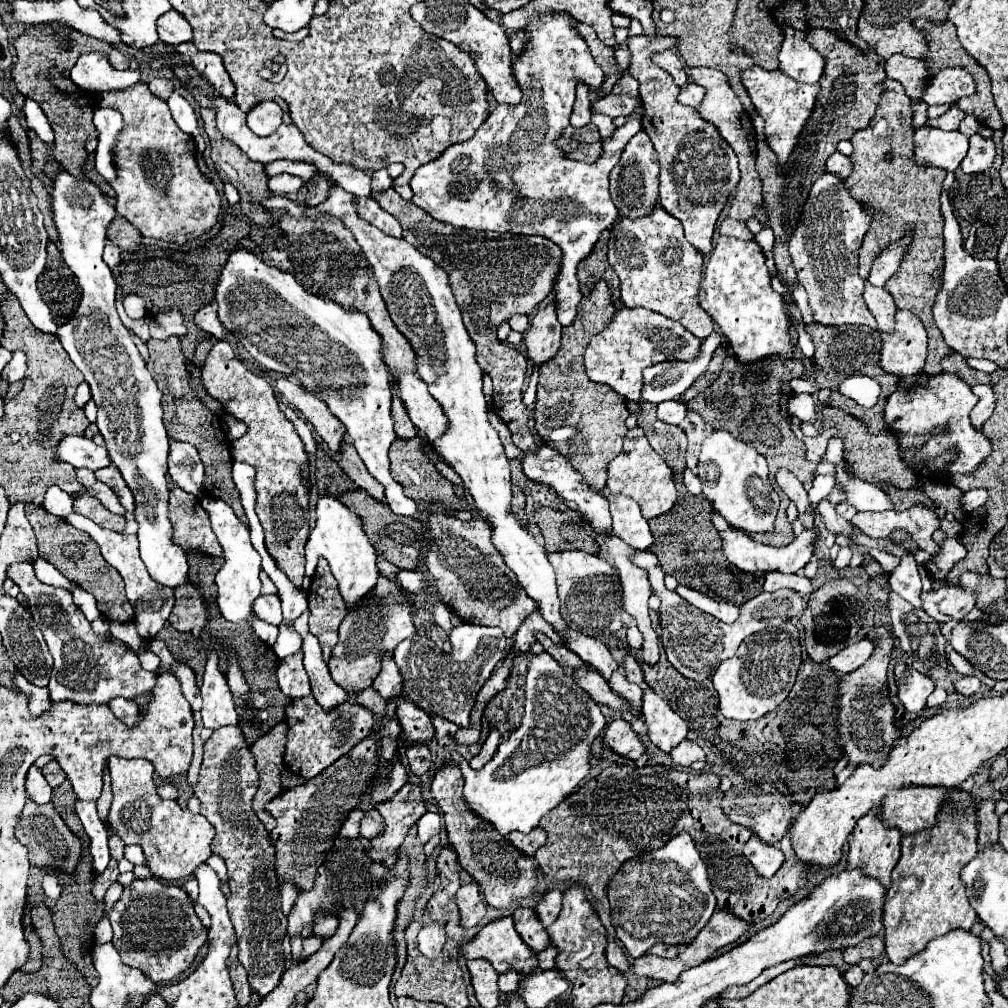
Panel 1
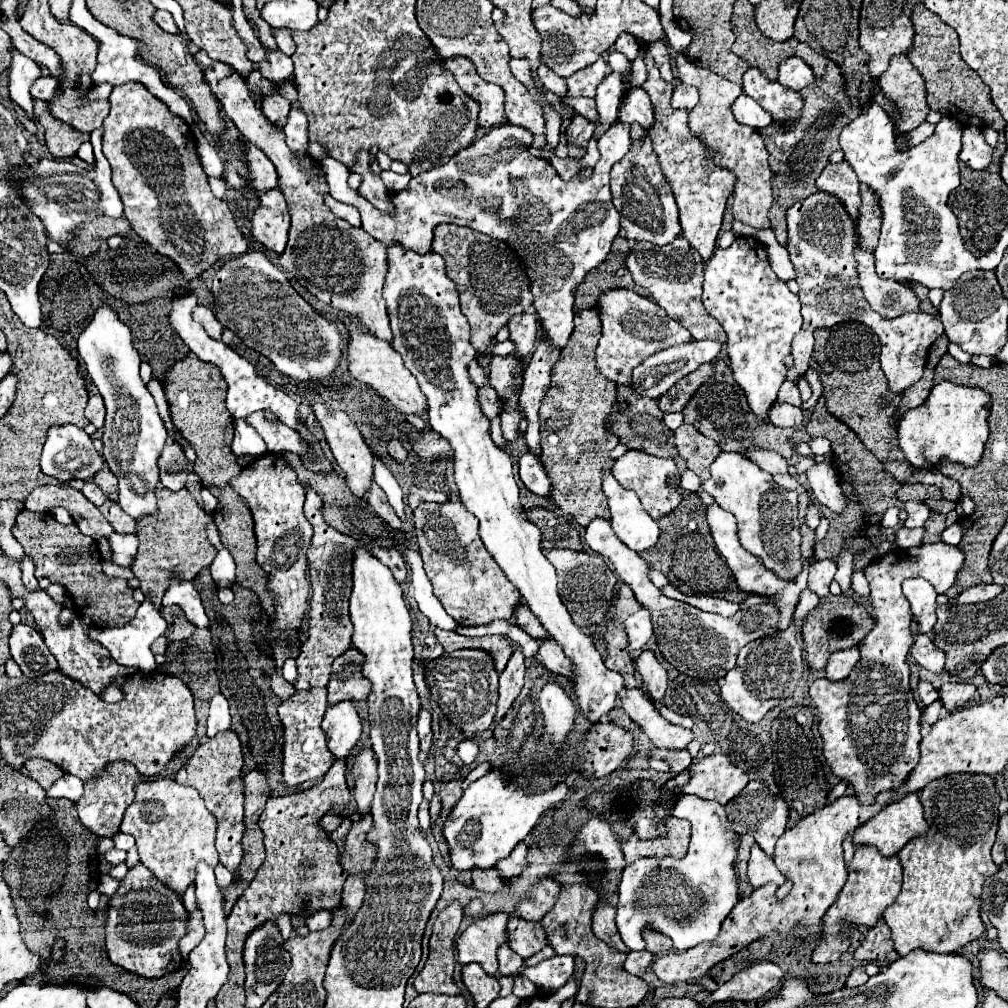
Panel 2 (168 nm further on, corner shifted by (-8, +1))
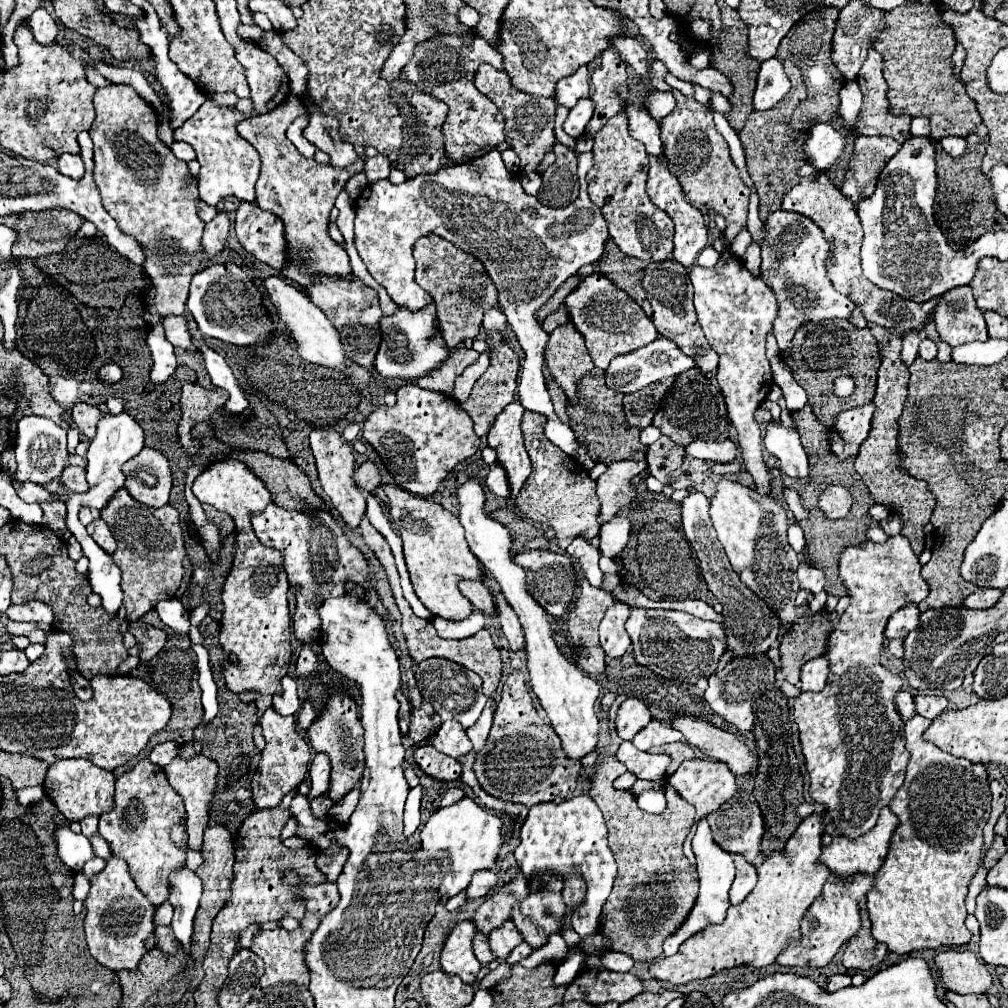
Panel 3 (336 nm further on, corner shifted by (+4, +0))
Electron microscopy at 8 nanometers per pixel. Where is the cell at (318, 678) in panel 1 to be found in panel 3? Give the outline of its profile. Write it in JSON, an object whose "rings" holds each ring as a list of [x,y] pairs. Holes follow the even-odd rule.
{"rings":[[[315,753],[311,765],[309,765],[309,777],[311,777],[311,791],[309,797],[319,797],[329,789],[329,773],[331,763],[327,753]]]}

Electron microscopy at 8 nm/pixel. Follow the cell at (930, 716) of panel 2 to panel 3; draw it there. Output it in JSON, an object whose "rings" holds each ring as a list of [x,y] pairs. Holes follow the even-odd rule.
{"rings":[[[921,715],[905,721],[905,747],[911,759],[905,783],[889,803],[901,823],[893,833],[883,867],[875,873],[875,887],[867,895],[871,933],[897,955],[969,943],[965,897],[981,865],[983,827],[991,813],[985,765],[957,759],[923,741],[921,733],[929,723]]]}

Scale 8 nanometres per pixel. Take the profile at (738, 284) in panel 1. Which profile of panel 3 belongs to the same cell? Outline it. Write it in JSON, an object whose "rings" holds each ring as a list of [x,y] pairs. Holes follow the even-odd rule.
{"rings":[[[729,249],[721,253],[715,267],[707,269],[693,265],[689,279],[695,287],[693,301],[697,319],[709,345],[719,355],[717,381],[725,395],[729,417],[739,433],[739,447],[743,453],[745,469],[753,475],[755,487],[759,491],[769,491],[771,475],[767,473],[767,465],[763,461],[763,439],[759,423],[755,421],[755,411],[765,401],[773,385],[773,373],[765,357],[765,339],[773,331],[773,323],[779,315],[775,291],[761,277],[753,277],[741,259]]]}

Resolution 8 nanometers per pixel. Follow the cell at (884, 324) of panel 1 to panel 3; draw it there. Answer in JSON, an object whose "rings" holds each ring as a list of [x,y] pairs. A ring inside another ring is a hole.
{"rings":[[[813,173],[809,177],[803,177],[799,185],[795,185],[783,199],[785,211],[797,211],[801,215],[811,217],[825,229],[825,237],[829,237],[831,243],[831,257],[829,257],[829,279],[833,279],[833,287],[855,301],[855,305],[861,309],[865,319],[869,323],[877,323],[883,327],[895,327],[895,329],[923,329],[923,323],[933,313],[935,301],[915,303],[909,299],[899,297],[893,291],[885,291],[877,285],[873,285],[861,271],[859,263],[859,249],[863,239],[861,221],[857,217],[857,211],[853,207],[855,203],[841,193],[841,189],[825,175],[825,173]]]}

